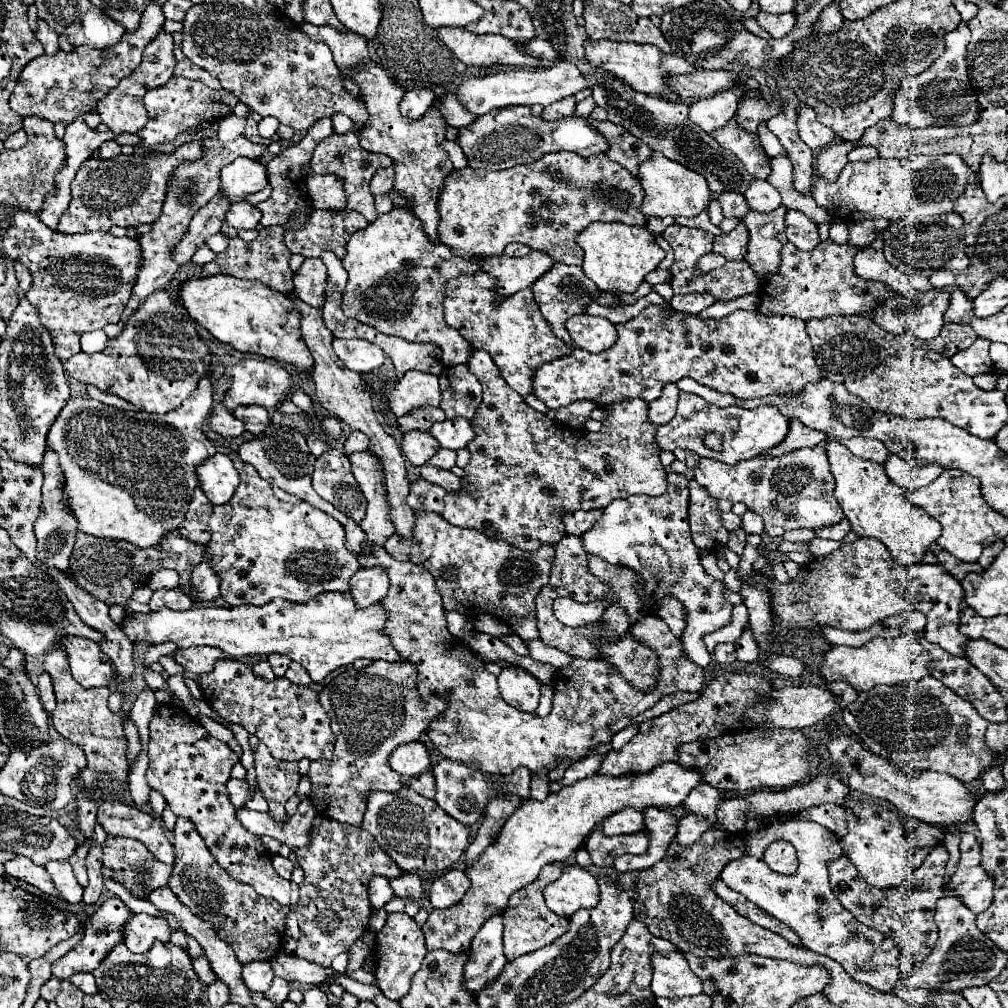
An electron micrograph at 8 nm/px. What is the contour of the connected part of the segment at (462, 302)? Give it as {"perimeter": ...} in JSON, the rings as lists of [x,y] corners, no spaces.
{"perimeter":[[[489,273],[461,275],[451,279],[445,289],[445,321],[457,329],[475,349],[483,349],[497,363],[503,379],[521,397],[533,395],[533,371],[541,363],[573,353],[573,345],[551,335],[549,323],[541,315],[531,289],[521,289],[509,297],[497,297],[497,279]]]}

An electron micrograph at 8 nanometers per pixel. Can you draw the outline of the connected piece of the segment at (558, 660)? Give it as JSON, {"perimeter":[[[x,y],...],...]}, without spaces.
{"perimeter":[[[533,639],[529,643],[525,643],[527,649],[529,649],[529,655],[535,659],[535,661],[541,661],[541,663],[549,663],[553,667],[563,667],[571,661],[569,655],[557,651],[555,647],[549,647],[545,643],[541,643],[541,639]]]}

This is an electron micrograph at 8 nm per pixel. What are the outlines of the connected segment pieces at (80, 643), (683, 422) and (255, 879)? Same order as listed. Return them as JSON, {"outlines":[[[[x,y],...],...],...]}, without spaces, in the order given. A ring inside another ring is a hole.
{"outlines":[[[[71,637],[63,639],[61,647],[69,655],[69,665],[75,681],[85,689],[107,687],[113,681],[113,663],[109,663],[109,657],[95,641],[85,637]]],[[[681,393],[675,417],[669,423],[657,427],[657,443],[665,451],[689,449],[693,453],[699,453],[701,457],[709,457],[715,461],[723,461],[727,465],[735,465],[743,459],[759,457],[763,451],[777,447],[777,443],[781,443],[785,439],[785,435],[789,433],[789,423],[791,423],[791,419],[785,419],[785,415],[781,415],[781,411],[777,411],[777,407],[773,407],[773,405],[759,405],[755,409],[741,409],[741,407],[733,405],[733,407],[721,409],[721,407],[707,403],[705,399],[701,399],[697,395]],[[709,433],[721,435],[721,439],[723,439],[721,451],[709,449],[703,443]]],[[[171,703],[157,707],[149,723],[149,731],[149,785],[163,793],[167,805],[177,817],[187,817],[195,823],[195,829],[205,839],[211,855],[233,879],[251,885],[263,897],[289,905],[291,883],[273,871],[271,855],[263,847],[261,839],[245,831],[245,827],[233,817],[235,807],[229,803],[225,783],[231,775],[231,767],[239,763],[239,757],[227,743],[209,735],[207,729],[185,709],[177,709]]]]}

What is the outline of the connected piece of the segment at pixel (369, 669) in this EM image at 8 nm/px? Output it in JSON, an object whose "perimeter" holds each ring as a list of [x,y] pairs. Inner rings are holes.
{"perimeter":[[[373,661],[365,669],[345,667],[345,673],[333,681],[329,681],[319,691],[319,703],[327,711],[331,719],[331,731],[335,735],[335,749],[331,761],[313,761],[309,769],[311,777],[311,803],[315,805],[321,817],[331,817],[341,823],[359,825],[365,813],[365,797],[369,791],[399,791],[401,777],[389,767],[389,755],[405,743],[419,741],[423,733],[427,733],[429,725],[437,719],[437,715],[447,711],[445,697],[431,695],[427,701],[421,699],[417,689],[417,669],[411,663],[391,663],[391,661]]]}

